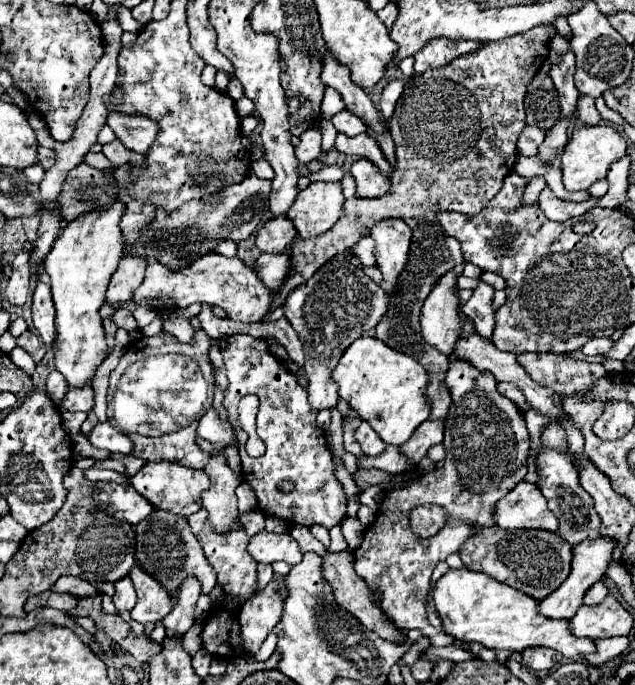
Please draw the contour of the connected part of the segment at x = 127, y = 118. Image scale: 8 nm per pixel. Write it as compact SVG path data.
M109 111L107 125L113 129L115 137L131 151L145 153L153 145L153 139L157 137L157 123L145 117L133 117L133 115L117 115L115 111Z

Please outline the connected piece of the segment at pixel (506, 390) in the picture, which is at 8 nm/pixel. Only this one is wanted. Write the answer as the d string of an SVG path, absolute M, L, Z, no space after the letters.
M499 382L497 383L497 390L501 395L513 401L520 411L526 412L529 410L530 407L528 406L523 393L515 385Z

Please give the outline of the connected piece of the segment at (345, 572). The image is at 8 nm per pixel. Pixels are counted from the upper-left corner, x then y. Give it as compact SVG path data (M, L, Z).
M325 551L323 555L323 563L321 563L321 575L323 579L333 587L333 593L335 593L335 599L337 603L347 609L351 615L355 615L369 631L375 631L377 635L381 635L383 639L387 641L395 641L395 643L409 643L405 631L397 629L393 623L389 623L383 615L383 611L371 603L371 595L369 595L369 587L367 583L355 573L355 567L353 567L353 553L351 551L343 551L343 553L331 553L331 551Z

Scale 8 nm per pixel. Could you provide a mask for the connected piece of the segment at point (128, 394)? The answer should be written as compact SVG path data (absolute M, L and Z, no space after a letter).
M197 331L195 339L197 343L194 344L181 343L166 332L144 337L141 342L145 342L146 346L142 349L129 346L110 375L107 395L108 419L113 418L115 411L115 421L119 429L123 429L123 433L129 435L135 443L133 455L143 457L147 463L167 459L191 469L203 469L209 461L209 453L205 453L197 445L195 437L199 417L212 407L215 379L208 356L209 336L205 331Z

